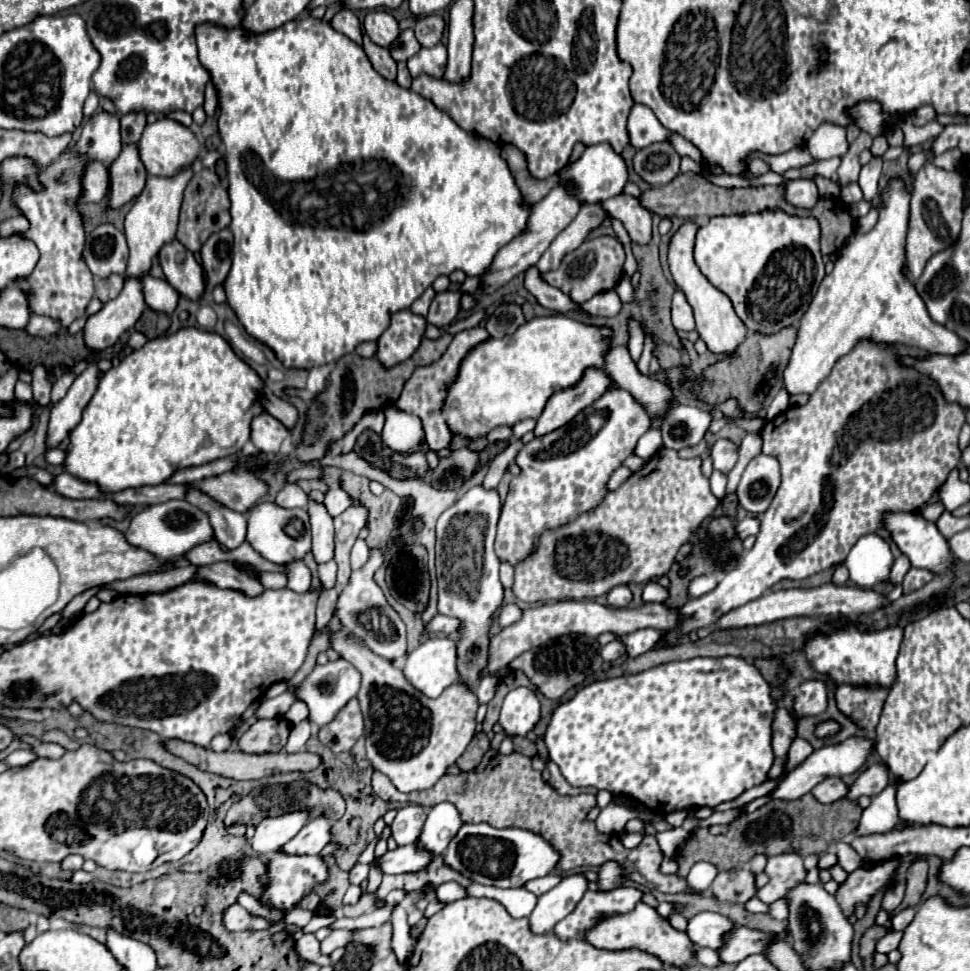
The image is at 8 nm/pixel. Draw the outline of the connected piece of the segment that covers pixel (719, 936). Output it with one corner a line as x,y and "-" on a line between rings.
705,912
689,920
687,934
697,946
719,950
723,946
723,936
735,928
735,922
727,916

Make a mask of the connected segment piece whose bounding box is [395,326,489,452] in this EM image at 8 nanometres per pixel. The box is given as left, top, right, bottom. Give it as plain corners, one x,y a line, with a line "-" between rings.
475,326
475,328
469,328
469,330
463,330
463,332
455,334
453,340
451,340
451,344
449,344
449,348
447,348
447,352
445,352
437,362
433,362
431,366
417,368
417,370
413,372
413,376
411,376
409,382
405,384
399,400
395,402
397,408
407,410
407,412
413,412
413,414
417,414
417,416
423,420
423,430
425,430
425,434
427,434
427,444
429,444
429,448
435,450
435,452
447,448
449,442
451,442
451,438
453,438
453,434
451,434
451,430
447,428
445,418
443,418
443,414
441,414
441,404
443,404
443,398
445,398
445,390
447,390
449,382
455,380
457,370
459,370
459,364
461,364
461,360
465,358
465,354
467,354
473,346
477,346
479,342
483,342
483,340
487,340
487,338
489,338
489,336
487,336
487,330
485,330
483,326

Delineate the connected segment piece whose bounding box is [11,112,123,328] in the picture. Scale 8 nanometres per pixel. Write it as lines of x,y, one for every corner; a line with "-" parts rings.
107,112
93,114
83,126
79,140
61,152
59,160
39,170
39,182
43,184
41,190
31,190
27,184
19,184
19,188
13,188
11,192
15,208
29,220
29,230
21,232
21,236
33,240
39,248
39,262
31,276
15,280
15,284
27,292
27,296
31,296
31,314
49,316
63,328
81,318
89,300
93,298
93,276
83,260
83,214
77,208
83,194
83,168
91,160
111,164
119,156
121,148
123,144
119,134
119,118

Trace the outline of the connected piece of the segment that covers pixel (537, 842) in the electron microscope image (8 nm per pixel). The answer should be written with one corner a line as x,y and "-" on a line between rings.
463,824
443,852
443,862
477,884
519,888
529,880
551,874
559,862
559,854
549,842
529,830
491,828
491,824

